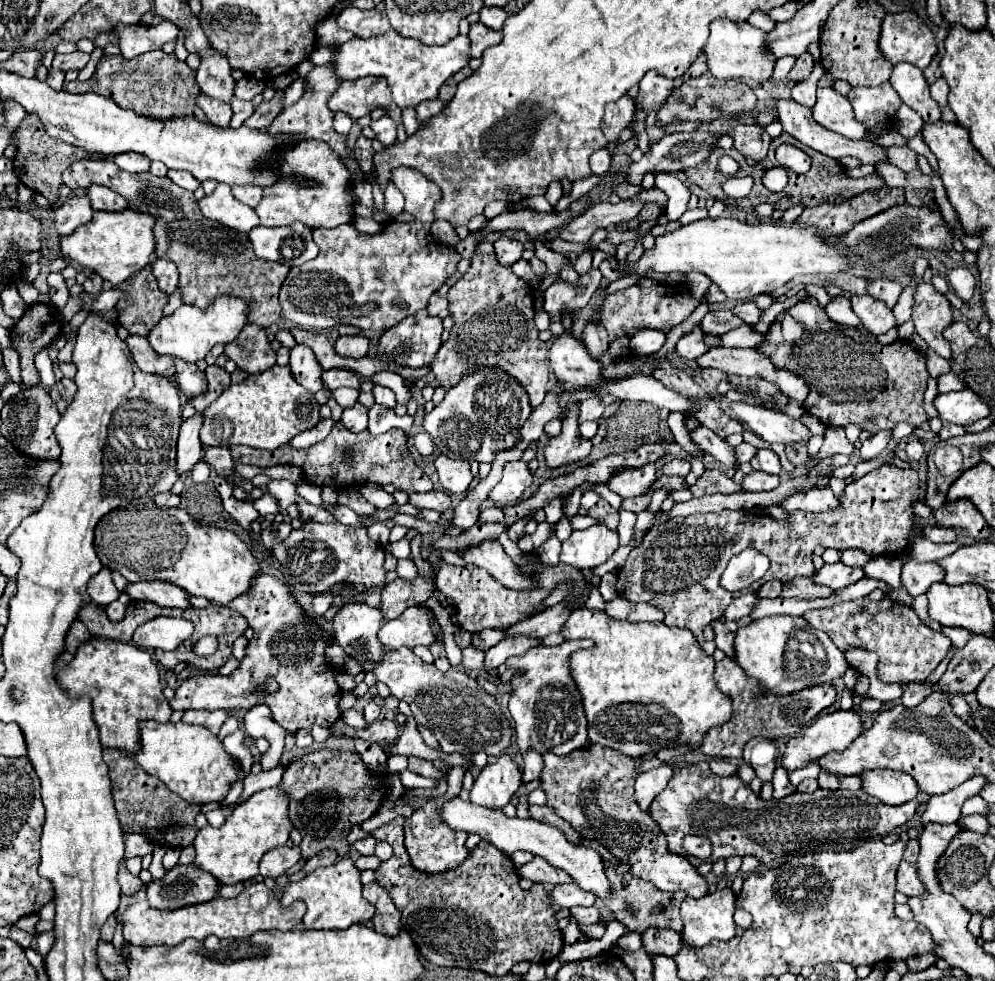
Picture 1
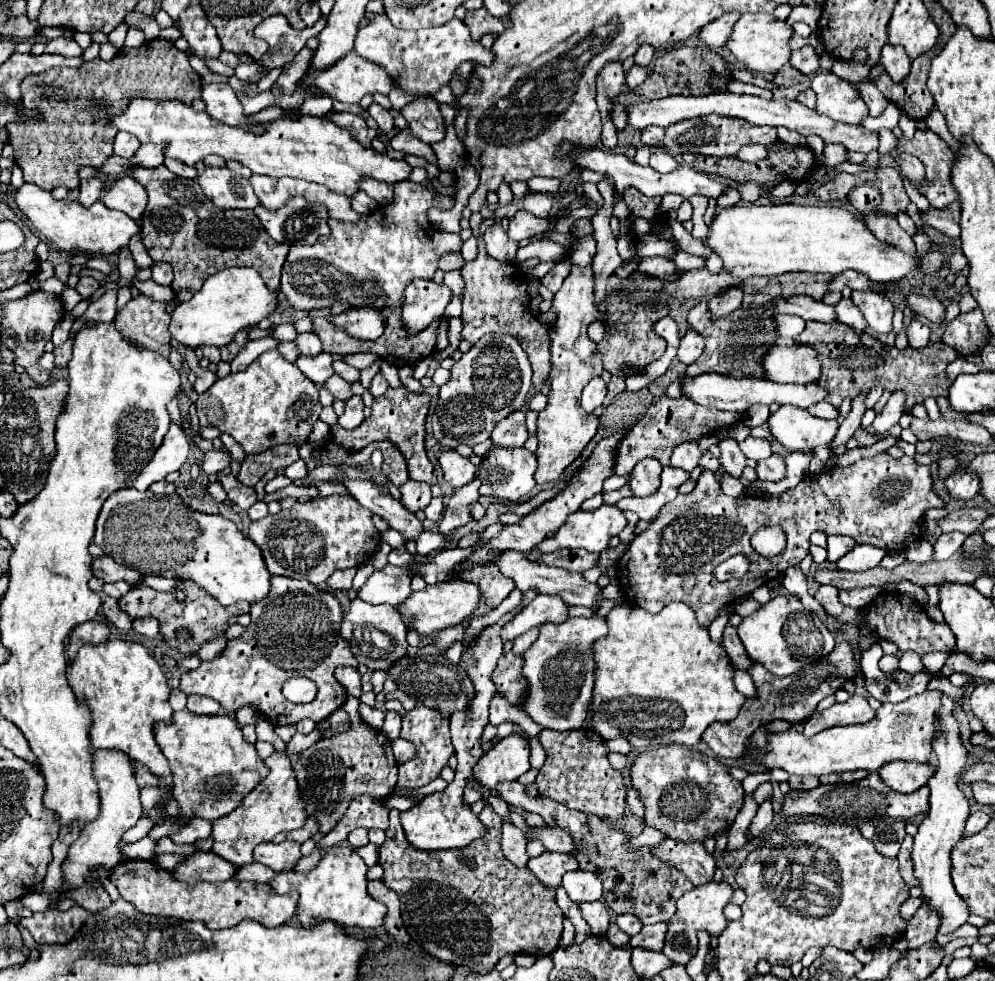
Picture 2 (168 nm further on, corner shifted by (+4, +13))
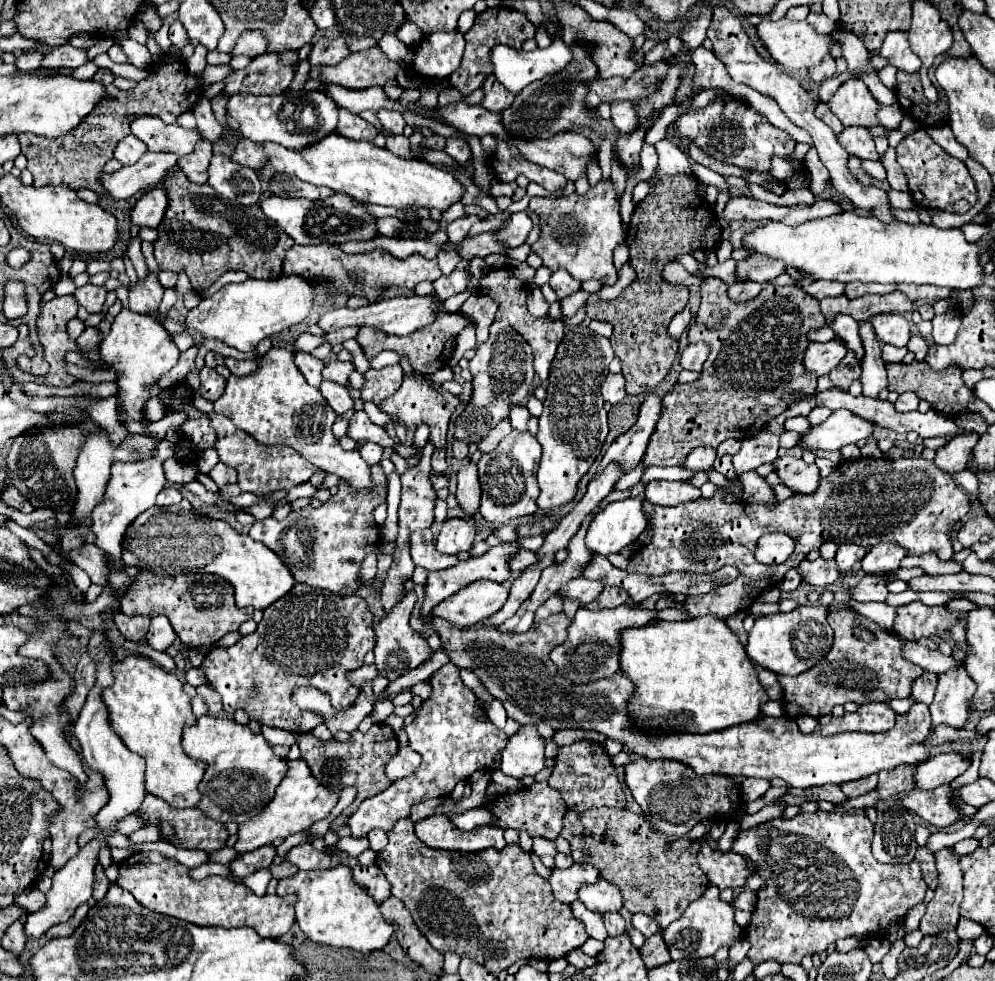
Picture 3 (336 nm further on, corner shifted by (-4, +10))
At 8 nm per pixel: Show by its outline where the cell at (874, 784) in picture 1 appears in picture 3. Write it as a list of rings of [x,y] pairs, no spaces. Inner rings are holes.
[[[937,754],[921,764],[917,764],[913,782],[917,790],[935,790],[939,786],[951,784],[957,776],[961,776],[969,768],[971,760],[963,762],[959,754]]]

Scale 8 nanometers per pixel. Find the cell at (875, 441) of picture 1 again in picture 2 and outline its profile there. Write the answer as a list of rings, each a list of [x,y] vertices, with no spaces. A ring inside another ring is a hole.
[[[893,391],[887,405],[877,413],[871,429],[877,435],[885,435],[893,425],[899,423],[903,413],[905,413],[905,395],[903,395],[903,391]]]

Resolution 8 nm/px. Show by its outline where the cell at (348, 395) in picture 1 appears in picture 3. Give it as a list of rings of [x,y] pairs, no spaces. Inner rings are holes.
[[[325,380],[319,390],[321,390],[321,394],[325,396],[325,400],[329,402],[329,406],[331,406],[337,414],[345,414],[345,412],[353,410],[355,400],[351,398],[347,386],[341,386],[341,384],[337,384],[337,382]]]

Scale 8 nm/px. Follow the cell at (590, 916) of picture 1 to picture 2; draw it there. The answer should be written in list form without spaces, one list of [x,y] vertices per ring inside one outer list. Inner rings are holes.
[[[595,901],[595,903],[581,903],[581,913],[585,917],[585,921],[591,925],[593,935],[605,935],[609,929],[609,911],[603,905],[603,901]]]

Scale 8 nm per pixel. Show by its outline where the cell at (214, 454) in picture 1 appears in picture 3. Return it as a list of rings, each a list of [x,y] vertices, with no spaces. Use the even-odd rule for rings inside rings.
[[[223,462],[215,464],[213,470],[209,472],[209,476],[215,480],[217,486],[223,486],[227,482],[237,482],[237,470],[231,468],[231,466],[227,466],[227,464],[223,464]]]

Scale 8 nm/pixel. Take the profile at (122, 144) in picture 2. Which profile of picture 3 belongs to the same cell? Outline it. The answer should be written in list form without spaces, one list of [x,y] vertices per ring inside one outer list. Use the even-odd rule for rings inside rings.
[[[129,134],[129,136],[125,136],[125,138],[117,144],[117,148],[115,148],[115,158],[117,158],[121,164],[131,166],[131,164],[135,164],[145,152],[147,152],[147,146],[145,146],[135,134]]]

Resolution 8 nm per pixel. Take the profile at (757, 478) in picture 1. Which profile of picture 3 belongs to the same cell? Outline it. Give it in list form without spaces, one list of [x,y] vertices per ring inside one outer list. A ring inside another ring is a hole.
[[[785,454],[773,466],[781,482],[799,494],[811,494],[819,486],[819,470],[815,464],[805,464],[801,458]]]

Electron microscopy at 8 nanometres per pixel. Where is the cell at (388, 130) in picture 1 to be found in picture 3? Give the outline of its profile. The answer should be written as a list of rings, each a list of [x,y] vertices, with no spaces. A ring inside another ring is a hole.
[[[379,110],[377,116],[379,116],[379,122],[381,122],[387,130],[391,130],[393,134],[403,134],[405,122],[403,122],[401,112],[397,112],[397,110]]]

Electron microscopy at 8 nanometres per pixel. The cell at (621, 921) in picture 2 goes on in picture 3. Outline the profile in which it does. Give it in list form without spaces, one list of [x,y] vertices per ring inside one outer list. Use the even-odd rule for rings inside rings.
[[[633,914],[633,928],[637,928],[640,932],[643,932],[643,936],[645,938],[649,938],[649,936],[653,936],[655,932],[659,932],[659,926],[657,926],[657,922],[653,920],[653,918],[649,918],[649,916],[645,916],[645,914]]]

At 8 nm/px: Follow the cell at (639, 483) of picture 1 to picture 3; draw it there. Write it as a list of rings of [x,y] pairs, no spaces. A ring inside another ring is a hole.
[[[655,480],[645,486],[645,498],[657,506],[677,506],[691,498],[699,498],[701,492],[695,486],[685,482],[669,482],[669,480]]]

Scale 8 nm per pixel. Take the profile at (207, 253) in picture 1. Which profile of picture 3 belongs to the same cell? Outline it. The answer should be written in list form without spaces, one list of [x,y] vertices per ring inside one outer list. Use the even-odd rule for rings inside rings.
[[[179,170],[169,174],[163,180],[163,186],[169,196],[169,206],[157,226],[159,238],[155,242],[155,258],[161,270],[185,272],[193,290],[201,298],[227,270],[243,270],[251,278],[259,280],[273,280],[283,274],[285,254],[295,242],[291,242],[291,238],[287,238],[275,222],[265,218],[257,204],[231,204],[209,186],[189,184]],[[203,232],[213,232],[219,236],[201,236]]]

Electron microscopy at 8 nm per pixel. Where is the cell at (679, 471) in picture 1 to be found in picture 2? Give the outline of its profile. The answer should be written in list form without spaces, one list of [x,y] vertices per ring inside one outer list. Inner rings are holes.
[[[687,441],[687,443],[681,443],[679,447],[675,447],[673,455],[671,455],[671,467],[679,467],[683,471],[693,471],[697,465],[699,465],[699,459],[701,459],[701,449],[695,441]]]

